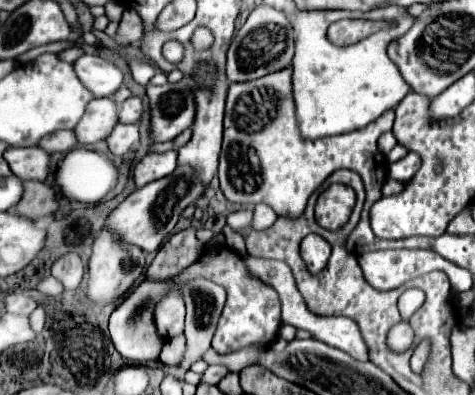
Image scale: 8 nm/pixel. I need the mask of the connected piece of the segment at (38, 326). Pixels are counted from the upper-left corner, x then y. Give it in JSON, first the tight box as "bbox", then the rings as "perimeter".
{"bbox":[29,308,45,332],"perimeter":[[[37,308],[31,316],[29,316],[29,324],[33,328],[33,332],[41,332],[43,330],[43,324],[45,324],[45,310],[43,308]]]}

